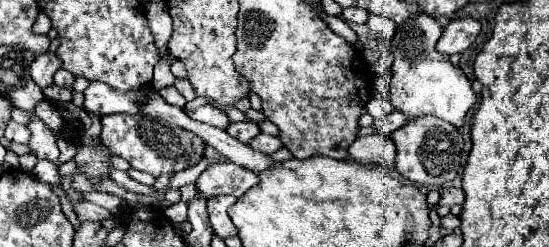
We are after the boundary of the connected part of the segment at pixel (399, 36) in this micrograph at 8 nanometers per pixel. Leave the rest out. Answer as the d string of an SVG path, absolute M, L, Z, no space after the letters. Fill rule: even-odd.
M416 16L406 20L394 34L392 40L392 86L390 98L398 112L408 118L420 116L436 116L440 120L450 122L456 128L464 126L464 118L468 110L476 104L476 94L472 90L470 80L458 66L452 66L446 54L436 52L436 42L442 34L442 26L432 16Z

